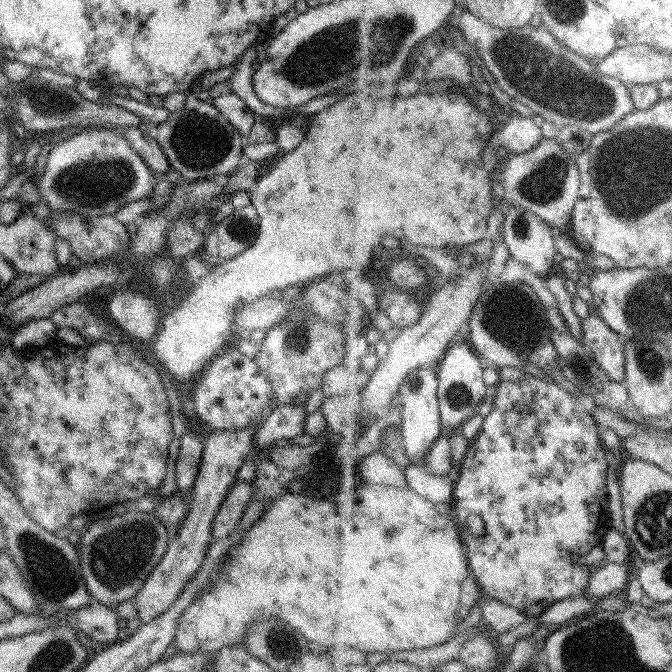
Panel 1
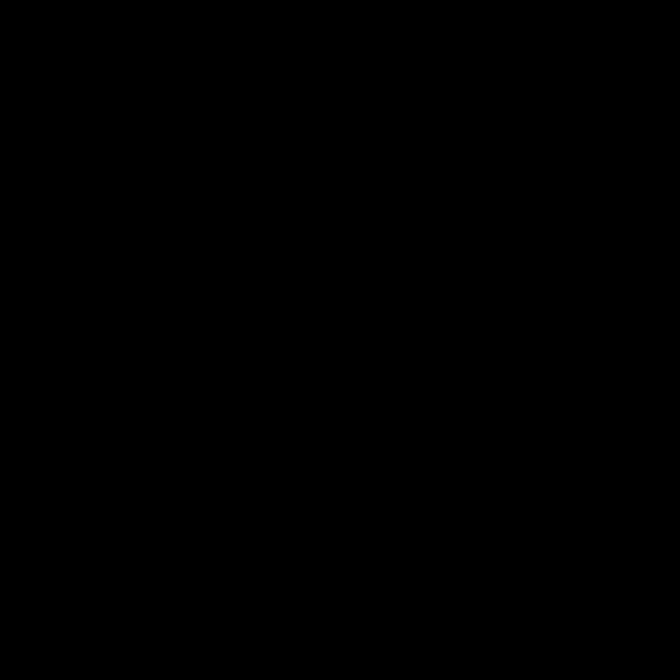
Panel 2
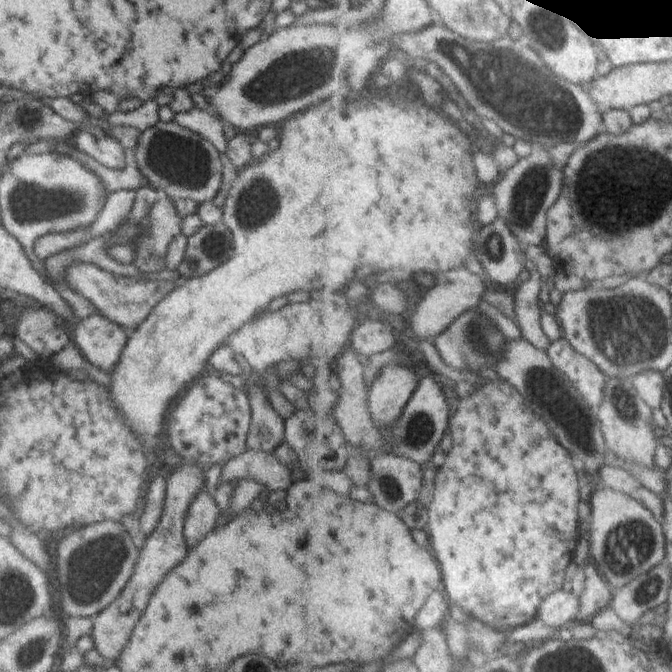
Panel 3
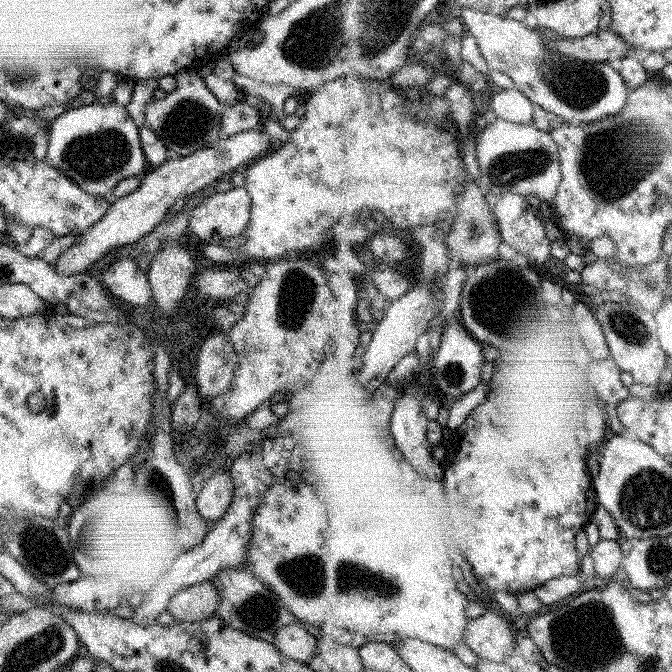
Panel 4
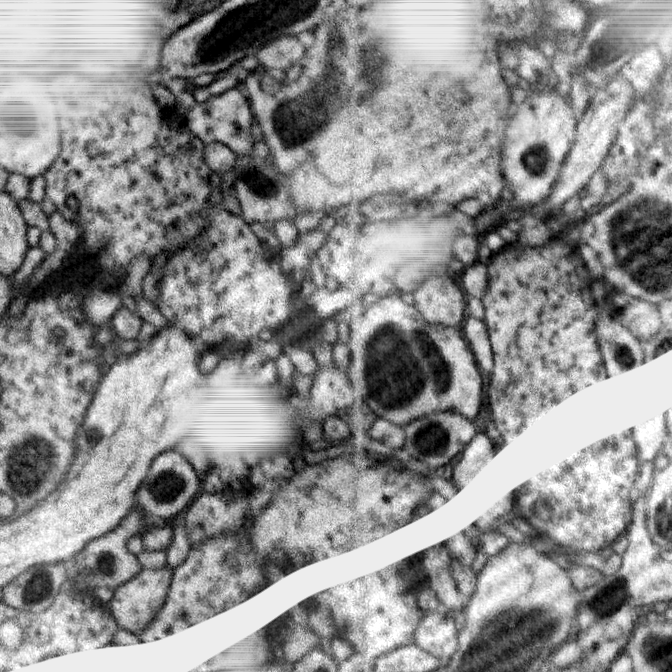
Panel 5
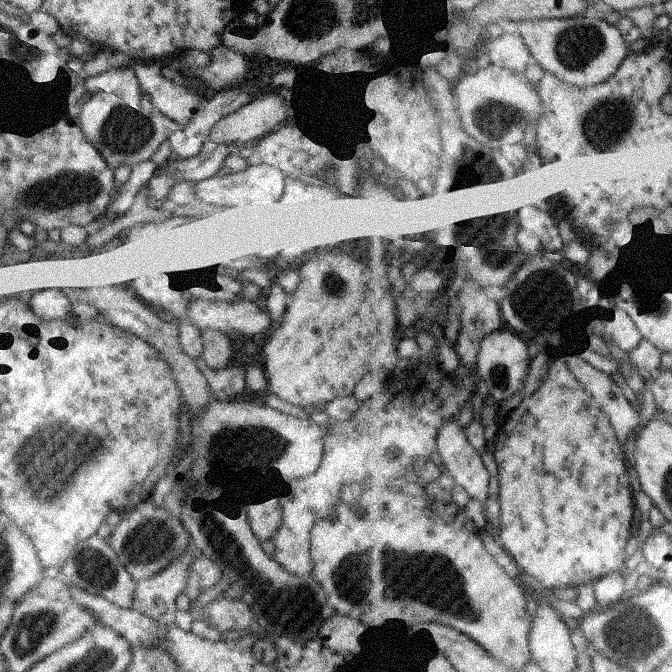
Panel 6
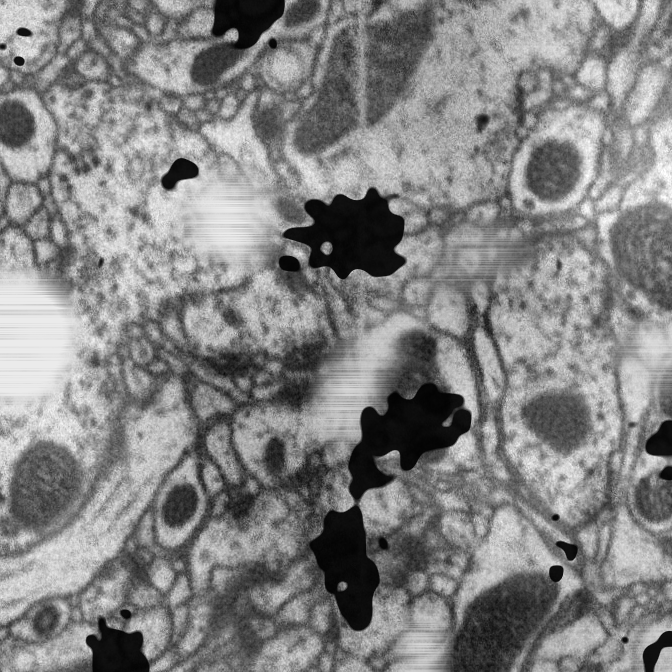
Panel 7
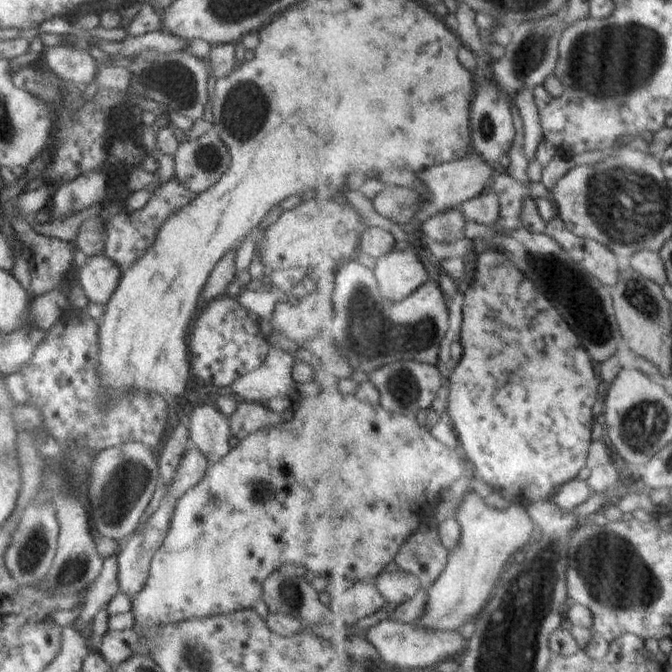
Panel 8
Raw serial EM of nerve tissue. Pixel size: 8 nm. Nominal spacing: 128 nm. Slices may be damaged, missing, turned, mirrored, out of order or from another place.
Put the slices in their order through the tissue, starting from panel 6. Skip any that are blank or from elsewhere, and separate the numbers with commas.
6, 4, 1, 3, 8, 5, 7

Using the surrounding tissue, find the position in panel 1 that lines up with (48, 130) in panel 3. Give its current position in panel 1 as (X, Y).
(74, 115)

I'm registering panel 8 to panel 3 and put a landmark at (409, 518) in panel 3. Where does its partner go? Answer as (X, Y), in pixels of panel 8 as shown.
(425, 413)

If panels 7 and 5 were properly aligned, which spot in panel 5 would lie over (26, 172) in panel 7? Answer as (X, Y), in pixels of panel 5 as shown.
(19, 159)

